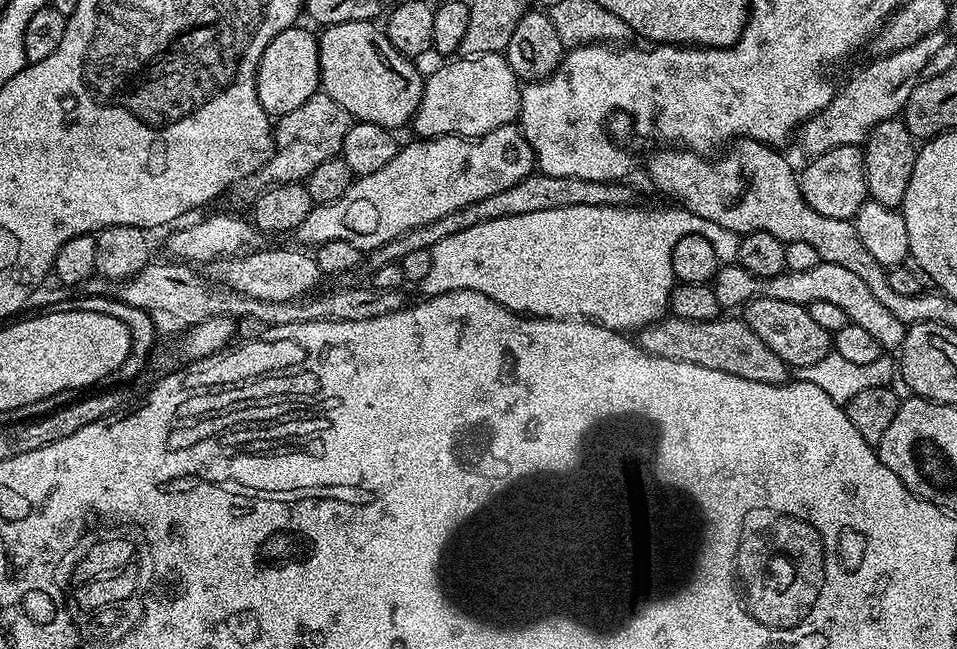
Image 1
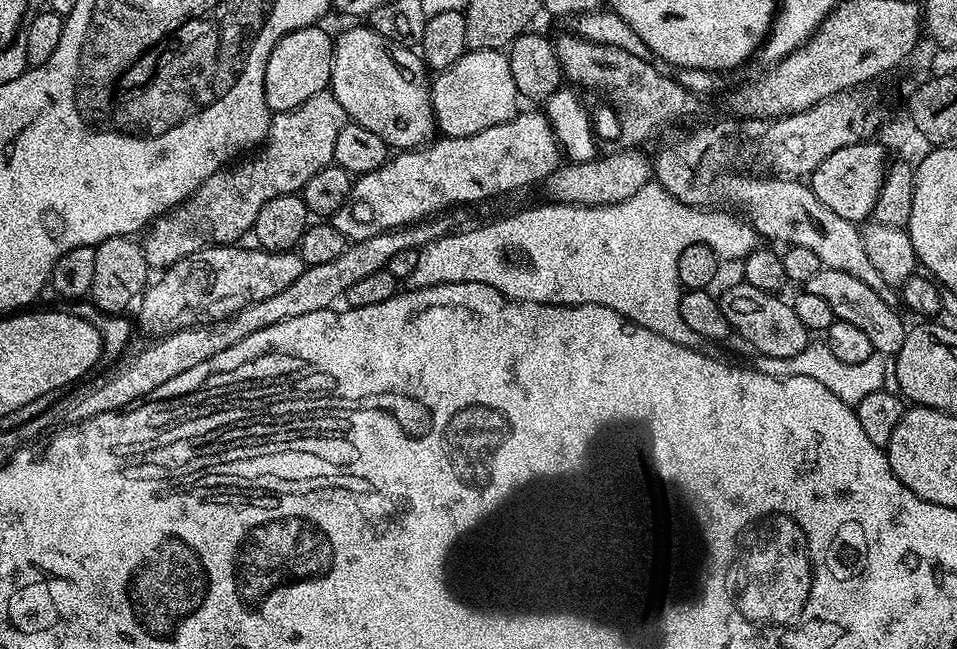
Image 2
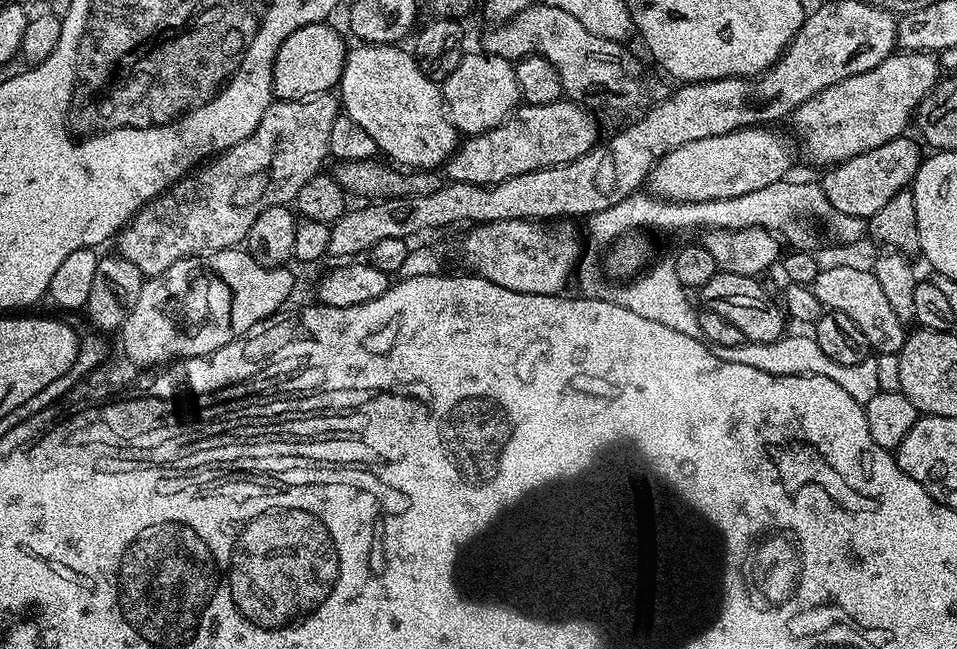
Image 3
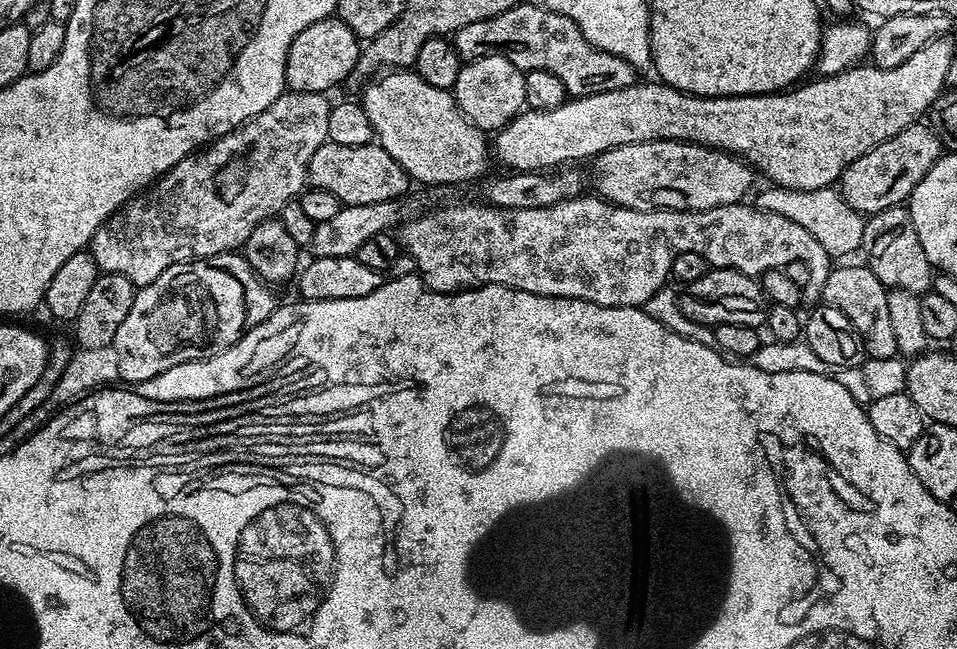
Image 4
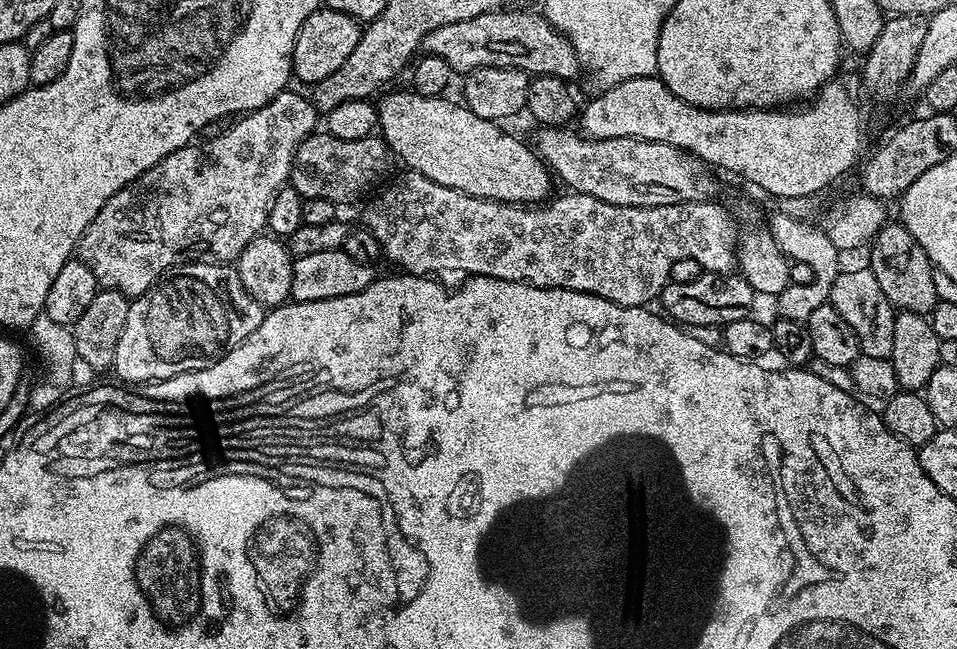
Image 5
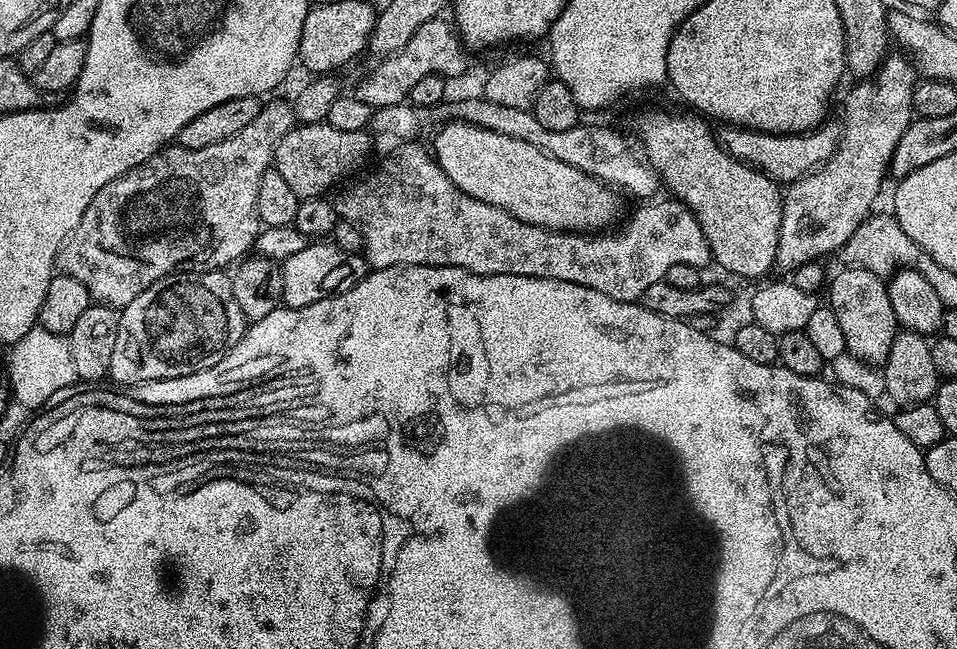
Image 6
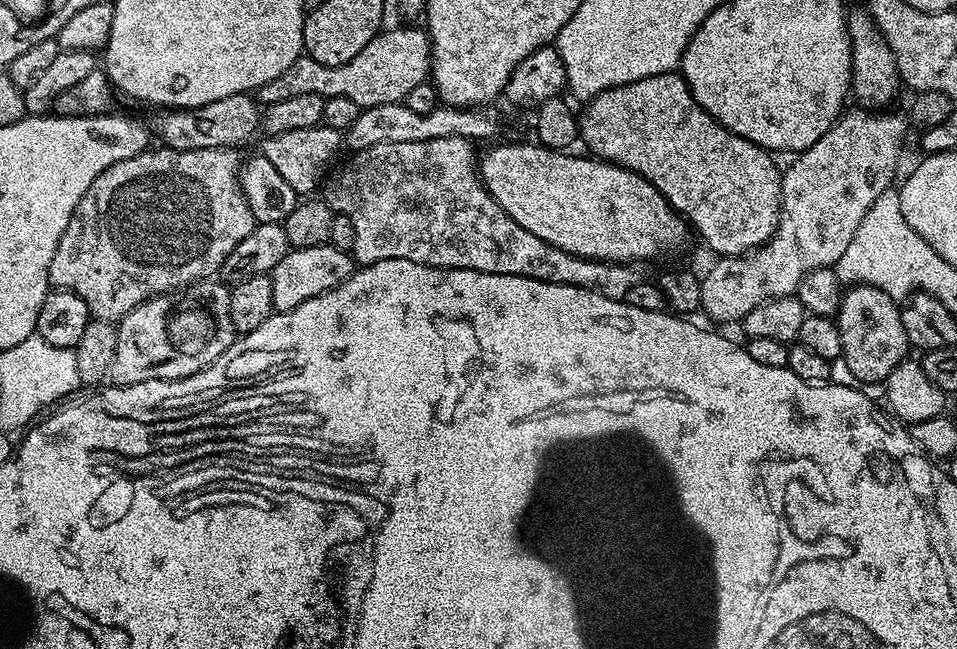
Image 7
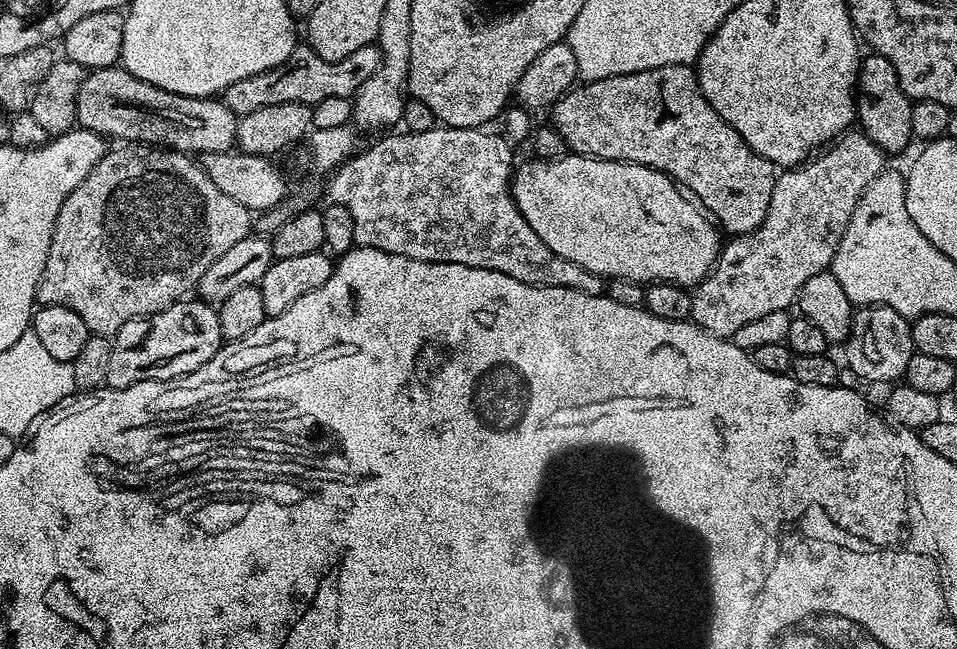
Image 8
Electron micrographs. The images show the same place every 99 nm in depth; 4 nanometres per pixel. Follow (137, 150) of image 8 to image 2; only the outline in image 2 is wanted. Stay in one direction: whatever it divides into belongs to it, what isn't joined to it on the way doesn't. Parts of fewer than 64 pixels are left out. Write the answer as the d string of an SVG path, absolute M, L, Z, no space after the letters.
M331 90L306 98L306 102L294 110L275 113L259 151L221 168L206 178L189 200L183 200L177 208L169 208L148 225L142 236L148 265L167 270L182 258L204 248L232 246L239 241L236 240L239 236L249 235L252 223L258 218L258 210L262 210L270 198L299 193L318 170L333 163L334 141L345 122L342 106Z

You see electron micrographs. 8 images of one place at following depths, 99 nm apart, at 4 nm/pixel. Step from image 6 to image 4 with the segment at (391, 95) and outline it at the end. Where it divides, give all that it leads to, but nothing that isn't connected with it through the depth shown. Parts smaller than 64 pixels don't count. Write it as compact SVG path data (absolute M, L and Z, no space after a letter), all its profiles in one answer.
M521 2L510 10L482 22L470 22L454 34L458 54L465 60L476 60L480 56L501 56L524 72L530 70L550 70L557 78L562 78L569 97L602 94L606 90L622 90L637 83L638 72L630 62L609 52L594 47L584 37L582 30L557 12L549 12L539 3Z

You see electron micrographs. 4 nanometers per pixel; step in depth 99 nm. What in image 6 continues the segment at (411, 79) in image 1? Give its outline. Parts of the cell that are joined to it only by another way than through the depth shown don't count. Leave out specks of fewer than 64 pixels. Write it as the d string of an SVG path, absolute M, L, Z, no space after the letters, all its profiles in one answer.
M459 122L445 123L437 132L440 133L433 138L430 152L450 182L454 182L458 190L470 194L470 198L498 206L498 210L506 210L506 214L522 222L549 228L552 232L596 232L611 229L612 222L620 214L622 196L617 189L593 179L574 166L566 166L566 162L558 162L558 158L550 158L550 154L542 154L538 146L530 146L530 142L522 142L522 138L494 134L494 130Z

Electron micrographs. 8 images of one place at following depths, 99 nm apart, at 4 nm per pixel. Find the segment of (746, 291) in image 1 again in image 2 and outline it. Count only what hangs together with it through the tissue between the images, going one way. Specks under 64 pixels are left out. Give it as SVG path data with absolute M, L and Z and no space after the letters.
M821 267L820 272L814 274L814 278L810 278L810 282L806 282L802 288L805 292L818 294L818 298L823 298L830 310L834 310L836 319L850 322L853 326L858 326L858 330L864 331L866 338L870 338L873 353L892 358L898 350L902 350L902 342L908 333L906 323L895 312L897 309L878 298L878 294L874 294L874 290L870 290L870 286L862 282L862 278L854 278L854 274L842 274L842 270Z

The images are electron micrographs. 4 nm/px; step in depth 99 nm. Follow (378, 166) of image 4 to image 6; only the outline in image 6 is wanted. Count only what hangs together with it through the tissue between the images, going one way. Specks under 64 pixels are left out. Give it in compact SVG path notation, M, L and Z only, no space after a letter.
M325 123L297 124L276 144L273 169L300 199L325 195L336 182L354 173L372 148L373 135L367 130L339 130Z

